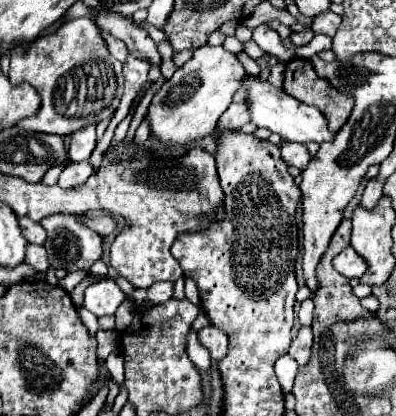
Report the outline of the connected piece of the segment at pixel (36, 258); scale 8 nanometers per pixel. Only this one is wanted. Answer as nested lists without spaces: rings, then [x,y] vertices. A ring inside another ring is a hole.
[[[28,245],[26,247],[26,263],[30,263],[36,271],[44,273],[48,269],[48,257],[46,249],[42,245]]]

